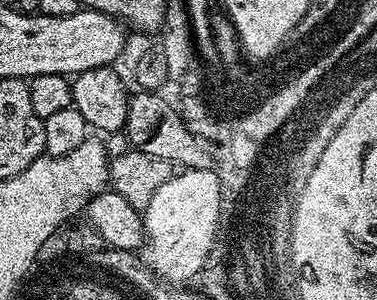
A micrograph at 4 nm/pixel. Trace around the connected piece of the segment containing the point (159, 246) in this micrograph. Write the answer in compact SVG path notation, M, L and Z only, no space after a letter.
M183 169L180 174L172 175L172 178L158 188L158 192L151 197L149 206L142 211L145 242L140 253L149 269L155 271L164 281L175 284L180 280L186 280L189 275L211 259L210 254L213 253L215 240L213 227L216 218L216 186L218 184L219 176L215 169Z

